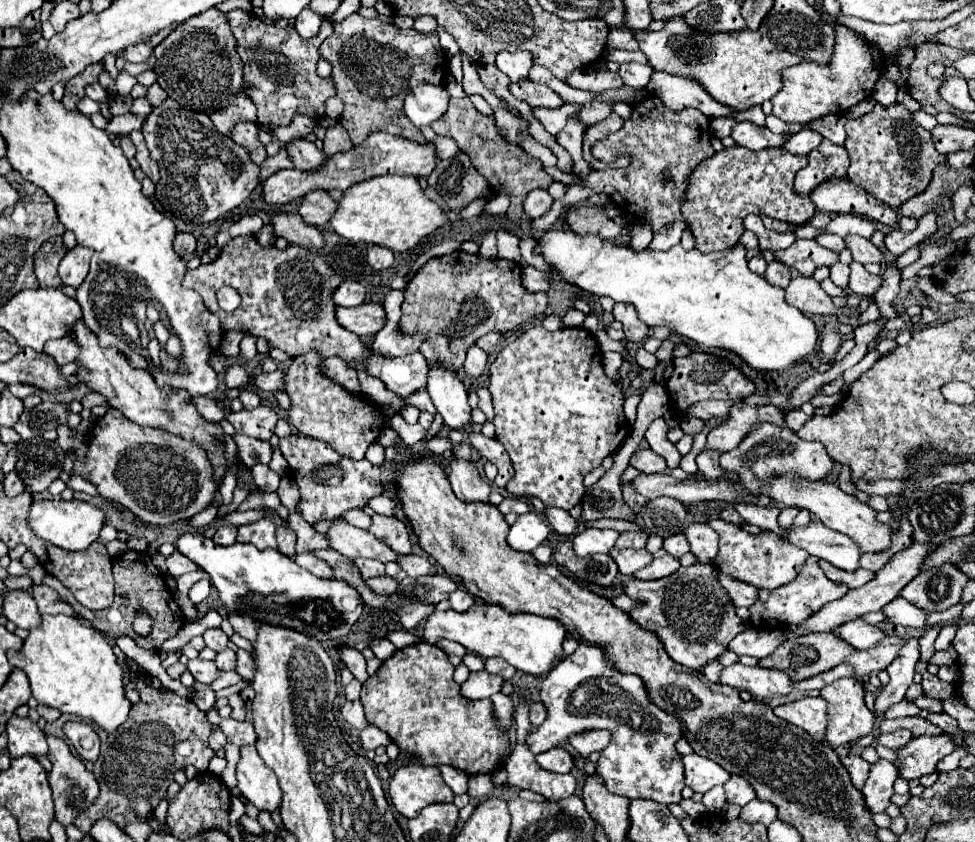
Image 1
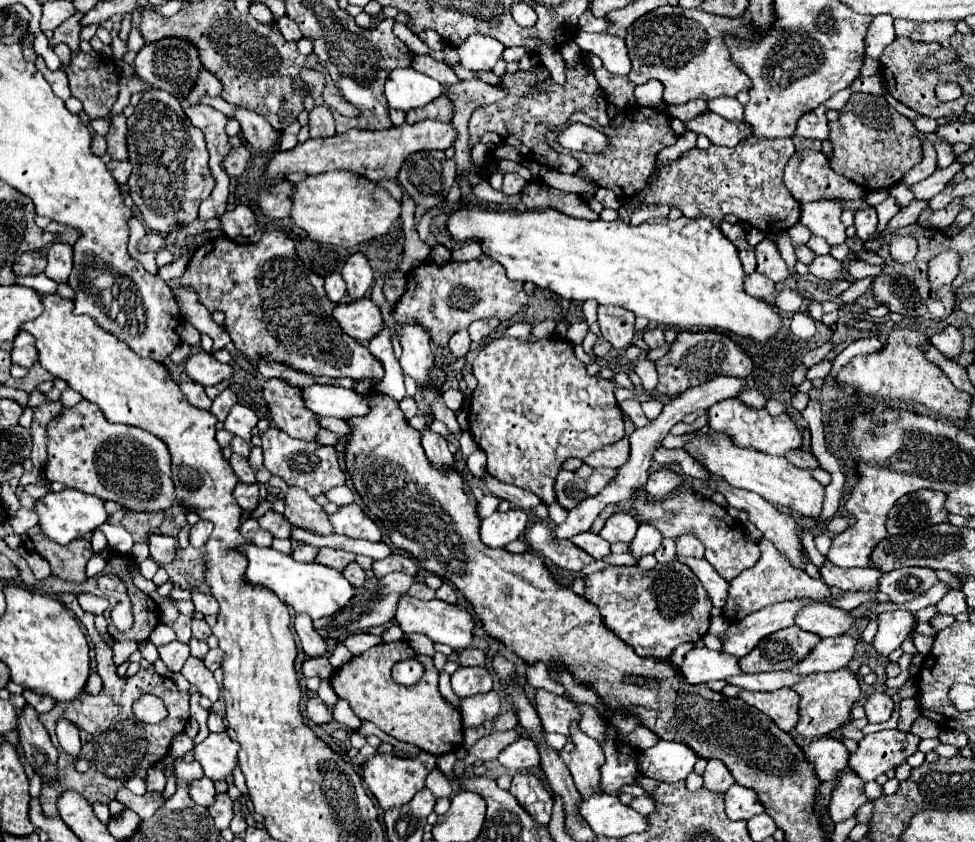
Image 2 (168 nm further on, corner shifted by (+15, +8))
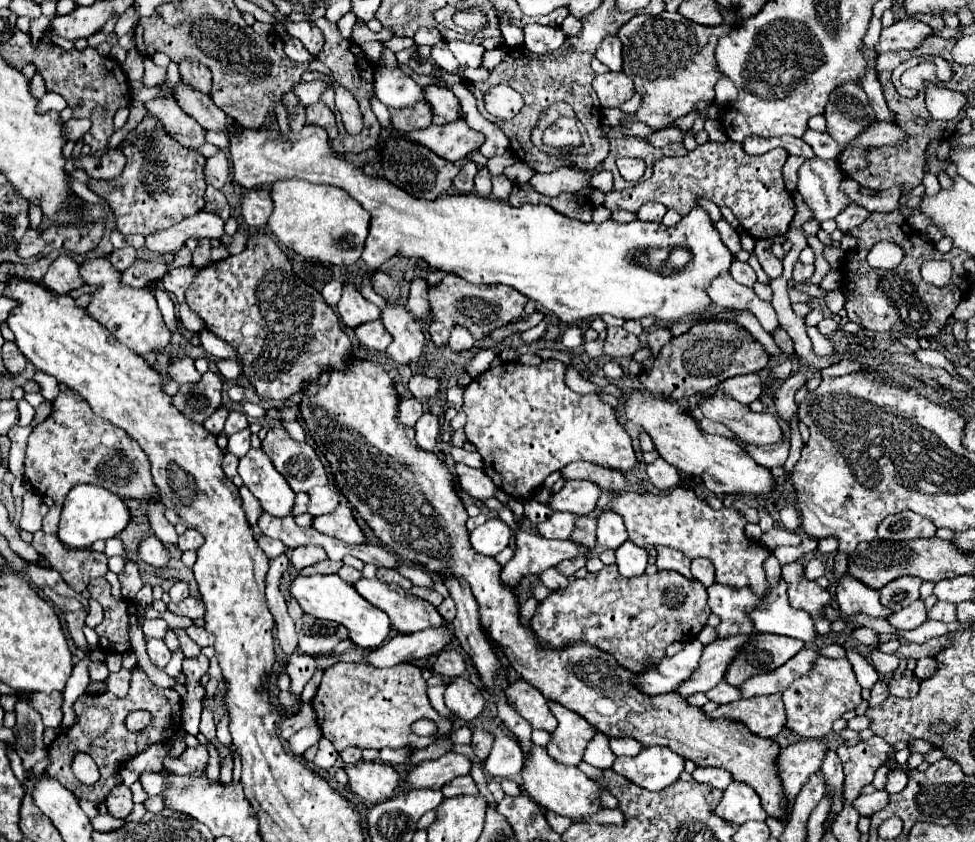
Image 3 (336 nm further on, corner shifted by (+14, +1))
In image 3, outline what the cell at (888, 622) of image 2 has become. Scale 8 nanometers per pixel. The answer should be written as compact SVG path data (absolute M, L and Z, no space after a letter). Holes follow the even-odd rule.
M920 599L920 601L910 603L908 607L892 613L888 621L890 621L896 629L900 629L900 631L908 631L908 629L920 627L926 619L928 619L928 617L926 617L926 607L924 607L924 601Z

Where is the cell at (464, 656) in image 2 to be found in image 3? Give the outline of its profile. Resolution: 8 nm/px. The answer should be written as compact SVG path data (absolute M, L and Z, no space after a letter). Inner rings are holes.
M444 649L442 653L438 653L436 663L432 665L432 671L436 671L438 675L444 677L460 677L466 673L466 663L464 663L464 655L456 649Z

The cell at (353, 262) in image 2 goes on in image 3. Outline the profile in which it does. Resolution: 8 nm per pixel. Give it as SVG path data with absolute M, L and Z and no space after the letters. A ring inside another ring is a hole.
M346 285L342 299L338 301L338 317L344 327L356 329L358 325L364 325L366 321L374 321L380 317L380 309L366 301L360 291L354 285Z

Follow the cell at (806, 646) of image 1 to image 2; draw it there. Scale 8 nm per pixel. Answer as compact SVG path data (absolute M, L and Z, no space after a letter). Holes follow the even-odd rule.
M789 626L763 638L747 656L739 658L741 670L745 672L771 672L771 670L791 670L793 664L807 658L813 646L821 638L809 634L799 626Z

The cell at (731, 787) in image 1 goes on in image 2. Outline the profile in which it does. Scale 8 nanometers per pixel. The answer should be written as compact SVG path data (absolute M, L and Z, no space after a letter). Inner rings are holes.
M709 760L703 780L705 780L703 788L707 788L709 792L725 792L729 790L729 786L735 784L735 778L729 774L729 770L719 760Z

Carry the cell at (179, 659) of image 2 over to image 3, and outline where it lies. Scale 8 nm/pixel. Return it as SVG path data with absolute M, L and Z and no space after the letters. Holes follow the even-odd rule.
M144 637L144 639L146 639L146 651L150 655L150 661L160 669L164 669L166 663L170 661L170 651L166 643L162 639L150 639L150 637Z

